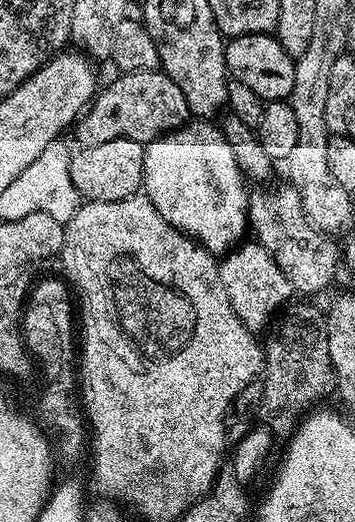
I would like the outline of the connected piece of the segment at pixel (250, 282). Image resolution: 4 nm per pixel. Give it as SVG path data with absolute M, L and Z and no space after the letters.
M245 241L232 248L220 260L219 277L223 281L223 289L227 289L227 297L231 297L231 307L243 325L247 325L247 329L254 333L264 332L294 294L293 286L287 277L283 277L271 253L267 253L264 245L256 241Z

